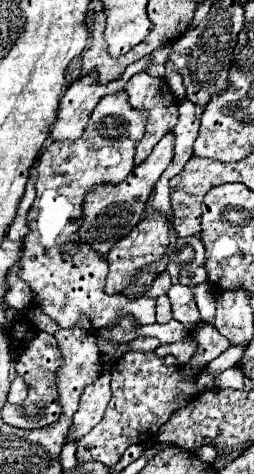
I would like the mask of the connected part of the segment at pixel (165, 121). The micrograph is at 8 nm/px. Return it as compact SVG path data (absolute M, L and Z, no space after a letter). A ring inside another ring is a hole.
M146 72L134 74L134 76L126 82L124 92L130 96L130 106L132 106L132 108L148 112L146 134L144 134L144 138L138 142L138 146L136 146L136 156L134 156L134 164L138 166L138 164L142 164L142 162L150 156L150 152L152 152L152 148L158 144L158 140L174 128L174 124L176 124L176 120L178 120L178 102L176 102L176 98L174 98L174 94L170 92L170 88L168 88L168 84L166 84L164 78L152 78L152 76L146 74Z

